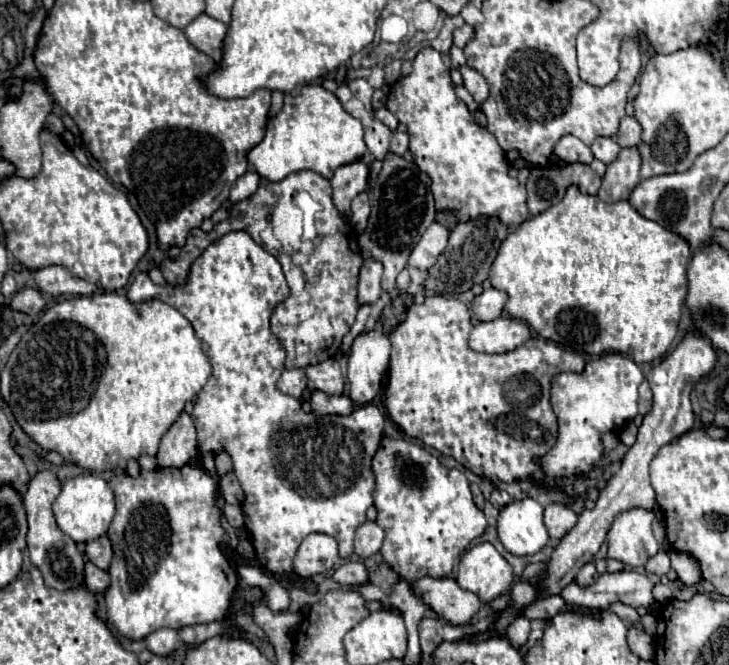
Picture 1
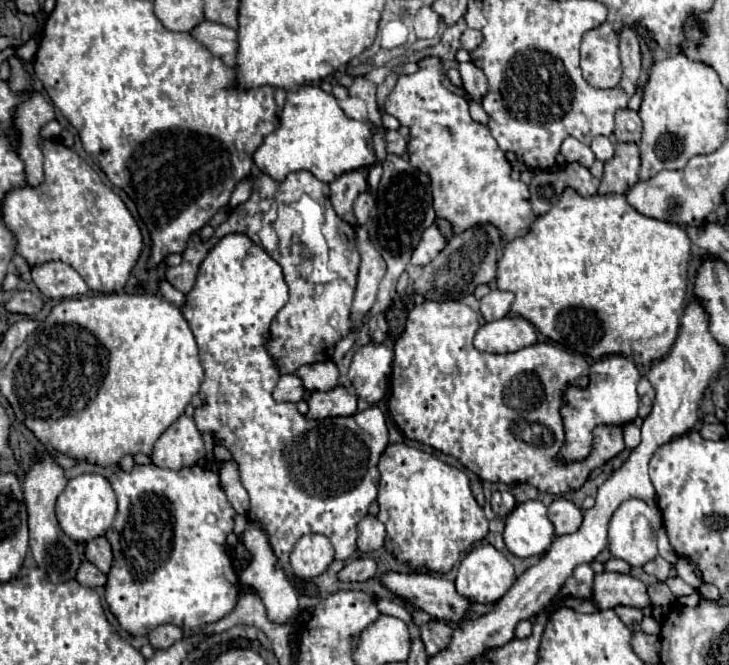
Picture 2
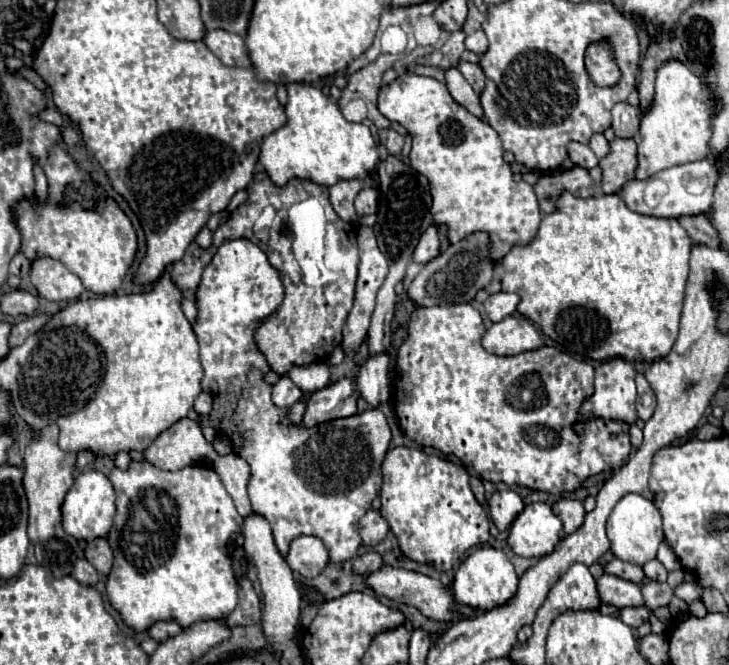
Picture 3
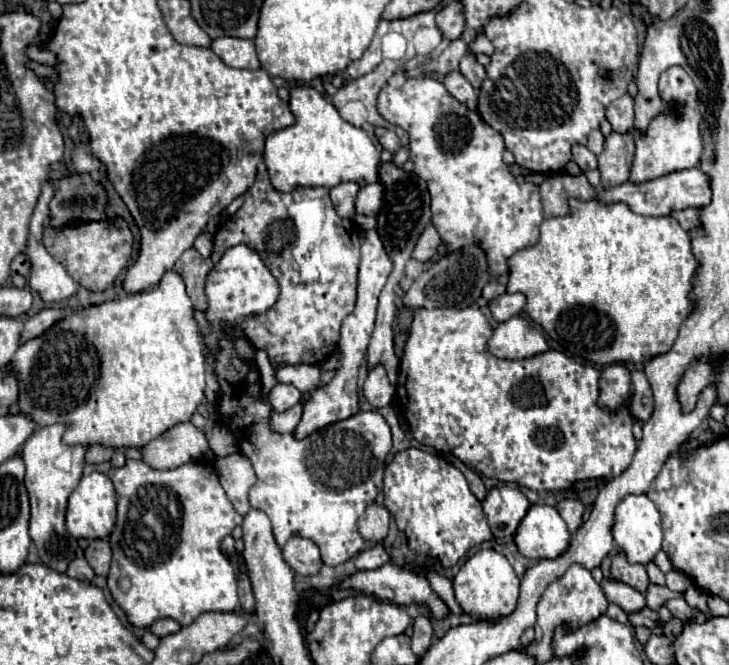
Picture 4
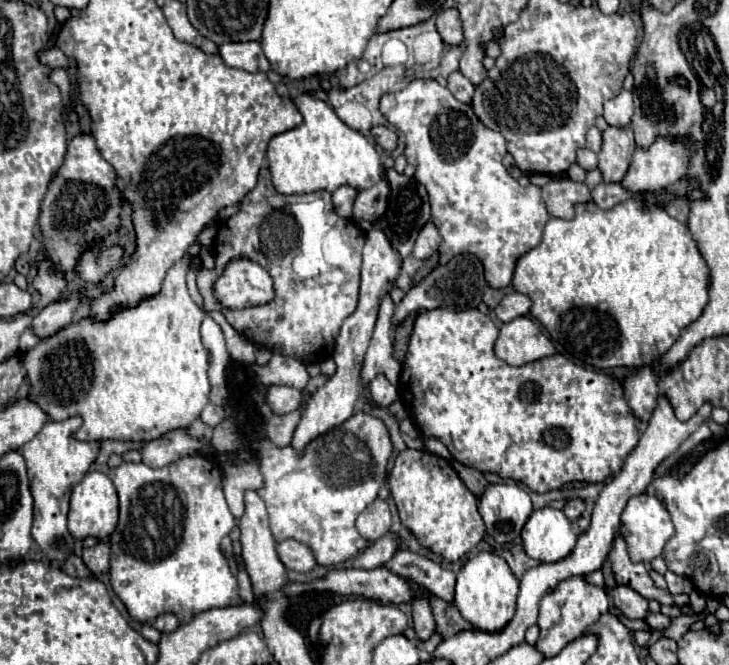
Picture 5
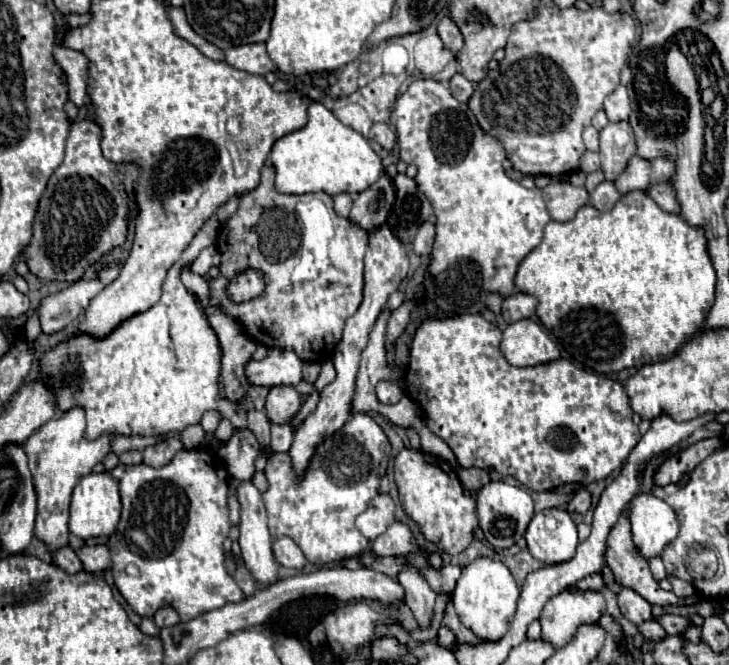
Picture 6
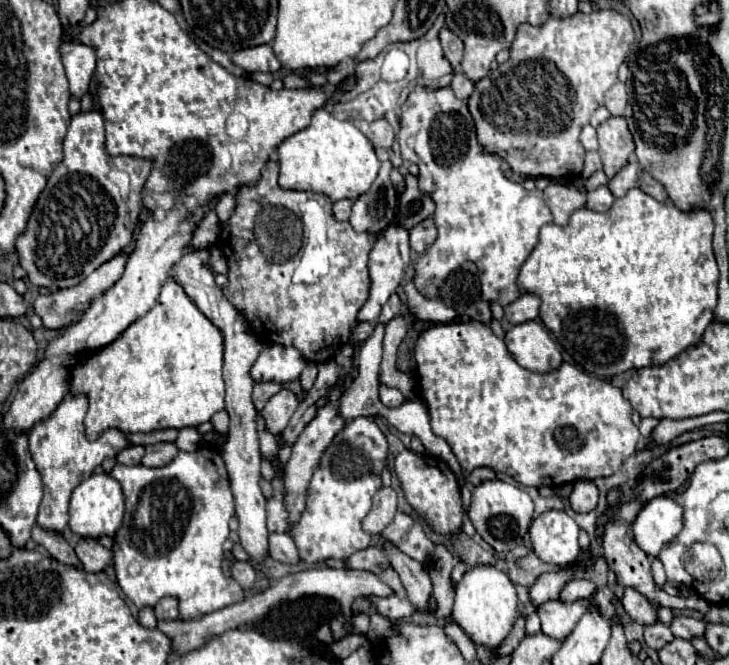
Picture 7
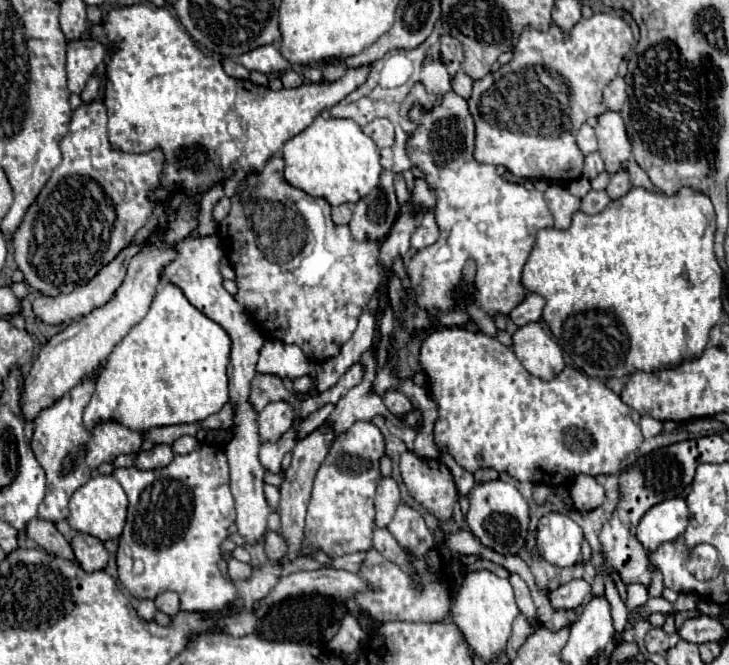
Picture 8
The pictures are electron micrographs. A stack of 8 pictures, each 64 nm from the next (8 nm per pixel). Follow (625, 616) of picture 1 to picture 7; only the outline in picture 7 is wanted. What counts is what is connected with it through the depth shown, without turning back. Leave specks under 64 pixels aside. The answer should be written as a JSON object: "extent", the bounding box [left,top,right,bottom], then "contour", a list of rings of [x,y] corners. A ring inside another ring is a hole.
{"extent":[672,616,708,640],"contour":[[[676,616],[672,620],[672,634],[676,638],[684,638],[684,640],[692,640],[692,638],[704,638],[708,628],[706,620],[696,620],[696,618],[686,618],[686,616]]]}

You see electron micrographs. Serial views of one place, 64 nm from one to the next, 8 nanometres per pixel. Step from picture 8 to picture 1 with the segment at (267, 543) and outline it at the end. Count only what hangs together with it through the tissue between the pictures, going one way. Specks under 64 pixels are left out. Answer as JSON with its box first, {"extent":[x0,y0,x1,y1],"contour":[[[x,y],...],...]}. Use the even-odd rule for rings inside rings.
{"extent":[294,534,338,578],"contour":[[[310,534],[302,540],[294,556],[294,572],[302,578],[322,574],[338,562],[336,540],[328,534]]]}

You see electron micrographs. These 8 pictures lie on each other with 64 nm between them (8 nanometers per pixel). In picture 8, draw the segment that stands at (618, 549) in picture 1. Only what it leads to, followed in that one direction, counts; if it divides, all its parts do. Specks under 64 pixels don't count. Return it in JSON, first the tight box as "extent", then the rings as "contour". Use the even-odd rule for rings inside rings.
{"extent":[636,498,690,552],"contour":[[[672,498],[652,506],[638,524],[636,538],[642,546],[652,552],[664,542],[672,542],[682,536],[688,528],[690,512],[688,504],[682,498]]]}

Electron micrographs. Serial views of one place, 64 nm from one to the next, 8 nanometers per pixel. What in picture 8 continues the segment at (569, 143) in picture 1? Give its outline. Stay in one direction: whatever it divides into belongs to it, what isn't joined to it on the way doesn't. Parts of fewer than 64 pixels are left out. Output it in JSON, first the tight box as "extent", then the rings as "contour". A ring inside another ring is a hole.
{"extent":[584,152,604,180],"contour":[[[598,152],[588,154],[588,156],[586,156],[586,164],[584,164],[584,176],[592,180],[592,178],[596,178],[596,176],[602,174],[602,172],[604,172],[604,162],[602,162],[600,154],[598,154]]]}

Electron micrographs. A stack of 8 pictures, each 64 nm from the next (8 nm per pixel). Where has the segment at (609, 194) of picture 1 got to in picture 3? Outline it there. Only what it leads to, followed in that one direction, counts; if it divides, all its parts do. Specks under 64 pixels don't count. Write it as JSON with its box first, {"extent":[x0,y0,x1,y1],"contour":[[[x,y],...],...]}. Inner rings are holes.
{"extent":[600,138,636,194],"contour":[[[614,138],[610,152],[600,160],[602,168],[602,190],[604,194],[618,192],[628,180],[634,178],[636,168],[636,142]]]}

